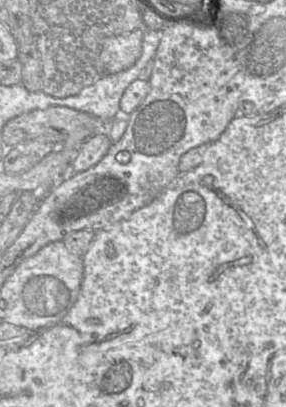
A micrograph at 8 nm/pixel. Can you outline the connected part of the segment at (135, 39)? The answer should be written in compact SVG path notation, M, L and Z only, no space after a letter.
M144 28L103 40L100 52L103 73L113 74L132 66L142 52Z

